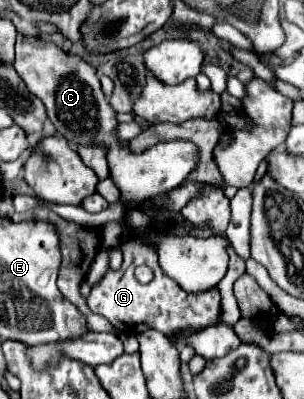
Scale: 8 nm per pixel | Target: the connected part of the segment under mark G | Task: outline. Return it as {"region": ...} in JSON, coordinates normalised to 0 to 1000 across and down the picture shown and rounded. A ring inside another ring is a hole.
{"region":[[[431,599],[398,609],[398,624],[405,624],[405,664],[391,674],[352,674],[352,684],[332,694],[332,704],[306,714],[283,749],[306,784],[345,794],[398,835],[424,832],[438,812],[444,842],[510,820],[549,845],[576,845],[582,835],[622,820],[681,820],[714,810],[720,759],[727,759],[714,719],[655,734],[615,734],[609,724],[595,724],[595,714],[582,714],[563,694],[536,684],[510,614]],[[457,664],[497,669],[497,679],[510,684],[497,709],[470,714],[444,699],[444,674]]]}

